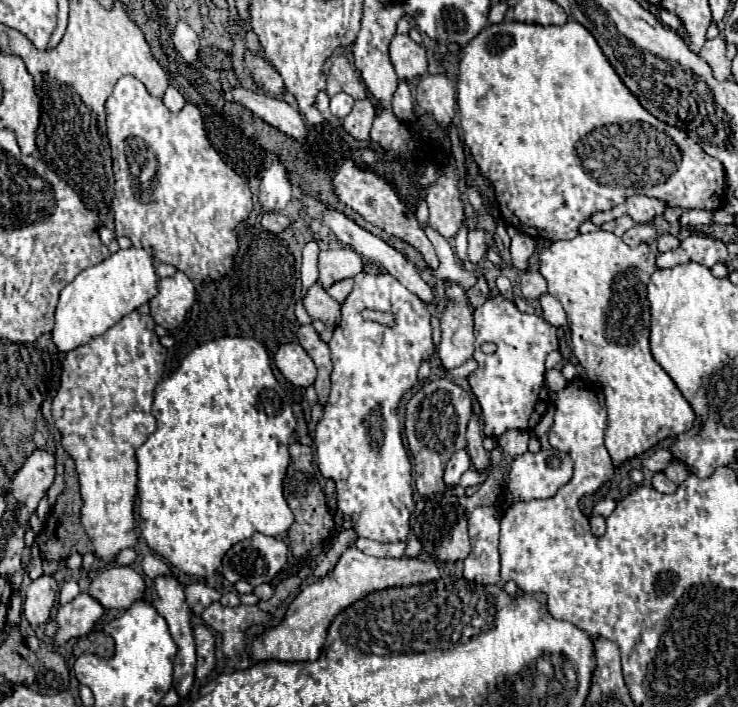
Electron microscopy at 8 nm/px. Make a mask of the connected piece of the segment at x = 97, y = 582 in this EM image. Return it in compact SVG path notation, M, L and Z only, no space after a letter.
M111 566L99 574L91 582L89 592L105 608L127 610L145 596L145 580L131 566Z

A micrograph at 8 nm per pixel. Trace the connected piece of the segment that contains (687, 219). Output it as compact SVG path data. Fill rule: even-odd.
M689 210L689 212L683 216L683 224L685 224L685 226L709 224L709 222L713 222L713 214L715 214L715 210Z

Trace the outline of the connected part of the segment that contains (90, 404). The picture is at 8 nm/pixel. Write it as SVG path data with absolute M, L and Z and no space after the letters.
M137 310L125 316L119 324L107 330L103 336L93 338L89 344L67 352L63 360L59 390L51 402L51 414L55 426L61 432L61 444L71 454L77 466L83 508L81 524L87 530L95 546L95 554L103 560L115 560L115 554L123 548L137 544L133 506L137 498L137 458L135 450L155 432L155 418L151 414L151 404L155 396L155 386L163 376L167 350L161 346L155 334L155 320L149 314L139 314Z

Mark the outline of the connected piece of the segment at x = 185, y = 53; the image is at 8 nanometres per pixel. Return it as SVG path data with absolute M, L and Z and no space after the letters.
M179 20L177 28L173 30L173 46L175 46L175 52L181 54L187 64L191 64L197 60L199 36L193 28L189 28L183 20Z

